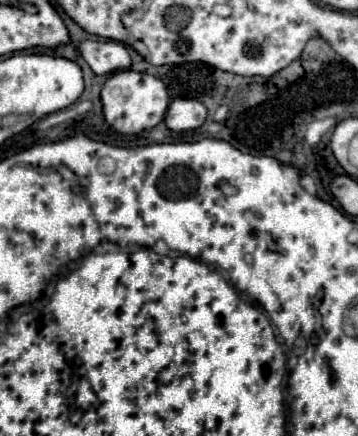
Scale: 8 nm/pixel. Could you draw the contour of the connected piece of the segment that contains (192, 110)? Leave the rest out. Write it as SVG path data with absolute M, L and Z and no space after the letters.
M177 100L177 110L167 112L165 124L173 132L187 132L199 128L207 118L207 108L197 100Z

